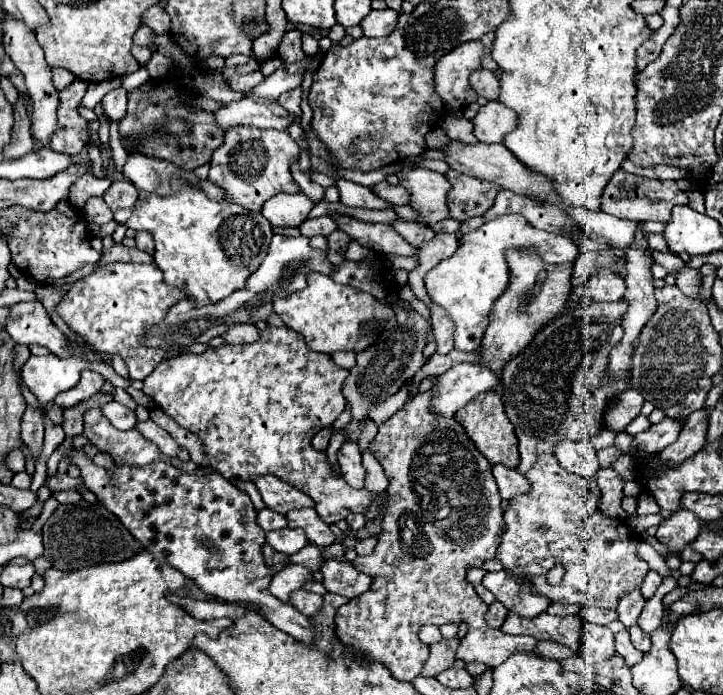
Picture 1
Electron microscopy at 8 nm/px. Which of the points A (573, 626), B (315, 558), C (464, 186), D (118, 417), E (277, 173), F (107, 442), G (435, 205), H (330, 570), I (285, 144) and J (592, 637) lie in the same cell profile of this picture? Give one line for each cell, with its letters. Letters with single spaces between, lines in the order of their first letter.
A
B
C
D
E I
F
G
H
J

